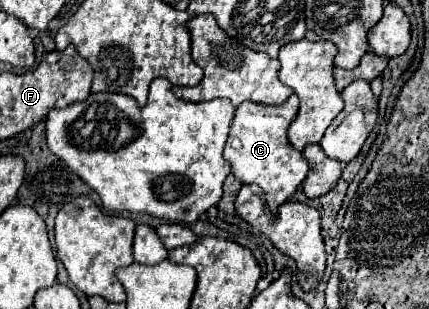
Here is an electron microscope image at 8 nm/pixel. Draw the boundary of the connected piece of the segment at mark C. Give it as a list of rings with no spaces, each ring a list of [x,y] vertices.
[[[291,95],[283,105],[241,103],[235,109],[229,139],[223,149],[223,157],[231,163],[231,173],[241,183],[257,183],[265,191],[265,201],[275,215],[278,214],[279,205],[295,193],[309,171],[309,165],[301,151],[293,149],[287,141],[287,127],[295,119],[297,109],[297,95]]]

